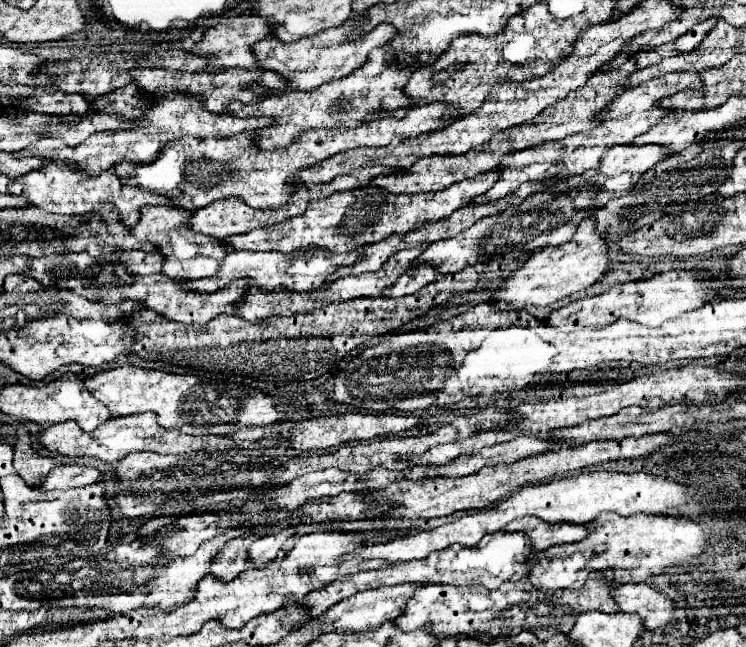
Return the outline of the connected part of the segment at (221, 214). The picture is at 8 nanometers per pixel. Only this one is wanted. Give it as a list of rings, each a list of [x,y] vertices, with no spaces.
[[[238,196],[208,204],[206,208],[196,210],[190,220],[190,228],[194,232],[210,234],[220,240],[232,234],[246,234],[254,228],[270,224],[276,224],[274,210],[254,210]]]

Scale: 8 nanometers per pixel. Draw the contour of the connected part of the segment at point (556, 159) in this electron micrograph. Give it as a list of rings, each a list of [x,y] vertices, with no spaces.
[[[670,72],[666,76],[652,78],[636,88],[626,90],[624,94],[617,96],[606,110],[600,113],[602,124],[583,133],[566,136],[562,140],[545,142],[536,148],[520,150],[505,156],[498,168],[502,169],[502,176],[498,178],[498,184],[482,196],[482,200],[476,200],[476,204],[484,204],[490,200],[504,198],[512,190],[516,190],[526,180],[546,180],[546,178],[568,178],[574,174],[580,174],[586,170],[598,168],[604,152],[616,144],[630,144],[637,136],[647,132],[652,125],[660,122],[672,110],[662,109],[658,102],[666,96],[672,96],[680,90],[698,90],[702,88],[702,76],[700,72]]]

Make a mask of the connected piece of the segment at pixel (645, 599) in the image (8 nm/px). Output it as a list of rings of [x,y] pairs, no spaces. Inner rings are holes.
[[[624,584],[614,590],[620,612],[642,616],[648,630],[664,628],[672,622],[676,606],[672,598],[648,584]]]

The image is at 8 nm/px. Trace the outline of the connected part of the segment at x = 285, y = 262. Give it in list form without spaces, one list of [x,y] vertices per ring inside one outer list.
[[[364,246],[346,252],[346,254],[332,254],[324,248],[302,248],[298,252],[292,254],[284,254],[284,252],[248,252],[248,250],[240,250],[240,252],[232,252],[224,262],[222,268],[218,272],[218,276],[212,278],[202,278],[196,282],[186,284],[186,288],[196,288],[200,292],[212,292],[214,286],[226,286],[232,280],[238,278],[250,278],[250,284],[262,288],[262,290],[274,290],[274,286],[284,286],[286,290],[296,290],[296,292],[306,292],[306,290],[318,290],[324,288],[326,278],[336,272],[340,266],[352,266],[356,260],[362,258]]]

